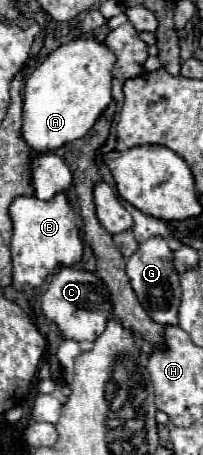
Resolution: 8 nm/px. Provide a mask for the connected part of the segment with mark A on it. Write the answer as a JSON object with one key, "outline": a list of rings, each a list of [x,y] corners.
{"outline":[[[77,37],[57,47],[49,57],[25,79],[23,91],[23,127],[21,137],[37,151],[53,151],[67,141],[83,137],[97,117],[111,103],[111,67],[115,55],[95,39]]]}

